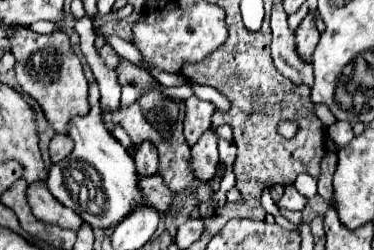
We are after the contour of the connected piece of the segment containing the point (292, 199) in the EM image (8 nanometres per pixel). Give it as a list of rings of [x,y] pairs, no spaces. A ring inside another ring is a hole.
[[[288,185],[284,197],[282,197],[282,201],[278,205],[286,207],[286,209],[292,209],[292,211],[300,211],[300,209],[304,209],[306,203],[308,203],[308,199],[302,193],[298,193],[298,189],[294,185]]]

